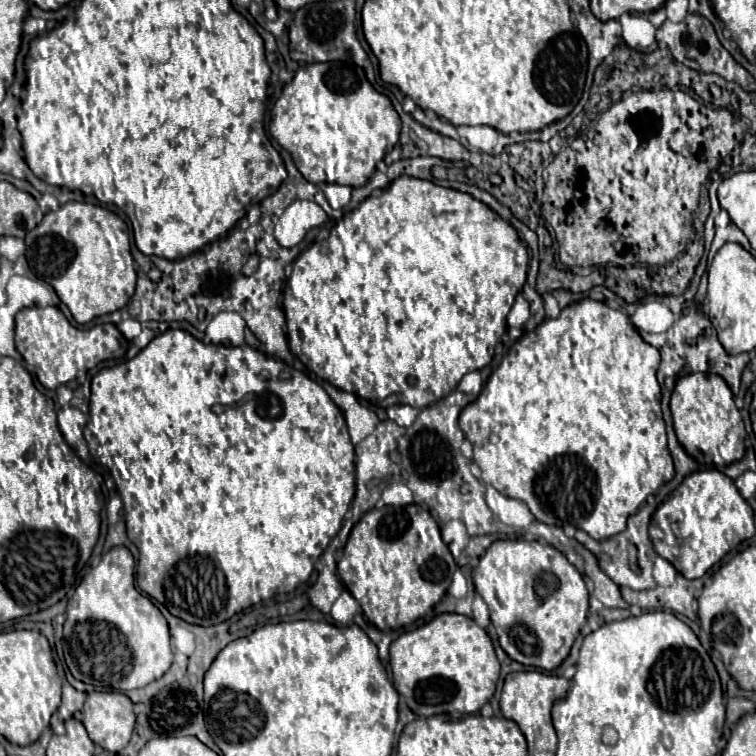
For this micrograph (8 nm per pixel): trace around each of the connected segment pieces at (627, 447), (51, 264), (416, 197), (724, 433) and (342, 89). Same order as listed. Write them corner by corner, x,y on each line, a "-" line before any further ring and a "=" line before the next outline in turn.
584,298
576,304
566,306
558,318
554,320
546,318
532,332
526,332
508,350
508,354
504,356
496,372
484,384
480,396
468,406
464,406
464,410
460,412
458,424
474,448
474,462
480,468
482,482
494,486
498,492
510,498
522,500
530,508
534,518
544,524
558,524
558,526
570,524
574,528
588,532
594,540
604,540
604,538
610,538
612,534
618,534
620,530
624,530
628,516
632,516
650,494
654,494
664,482
668,482
674,476
672,456
666,444
666,426
664,426
664,418
660,410
660,384
656,380
658,366
660,366
658,348
642,340
642,336
632,326
626,312
614,310
604,302
=
68,202
60,206
58,210
46,212
44,220
26,234
26,246
28,246
26,258
28,258
32,274
38,280
48,282
56,290
58,298
70,308
72,318
78,324
86,324
96,316
110,314
124,308
130,296
134,294
136,270
134,270
132,254
130,254
128,226
118,214
102,206
94,206
86,202
=
396,178
382,196
366,198
358,208
344,214
344,218
332,228
330,236
306,252
302,252
294,266
292,274
284,288
284,316
288,328
288,344
294,356
312,370
318,378
330,382
332,386
352,392
374,406
394,406
394,404
410,404
414,408
424,408
442,396
448,396
464,374
472,370
484,368
494,354
496,344
500,342
502,334
506,332
506,314
510,312
516,294
522,290
526,282
528,270
528,250
518,236
518,232
502,220
494,210
490,210
480,200
472,198
470,194
442,188
442,186
418,180
418,178
=
694,372
682,376
672,392
670,411
674,430
684,450
706,468
722,468
744,456
746,430
740,410
734,404
732,390
718,374
=
350,60
302,66
274,104
270,134
292,154
300,174
312,182
364,186
376,162
394,148
400,118
388,96
374,90
362,68

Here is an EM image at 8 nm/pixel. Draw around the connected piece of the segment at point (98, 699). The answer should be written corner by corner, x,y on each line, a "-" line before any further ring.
90,692
82,708
82,722
92,742
110,752
122,750
136,724
132,706
122,692

